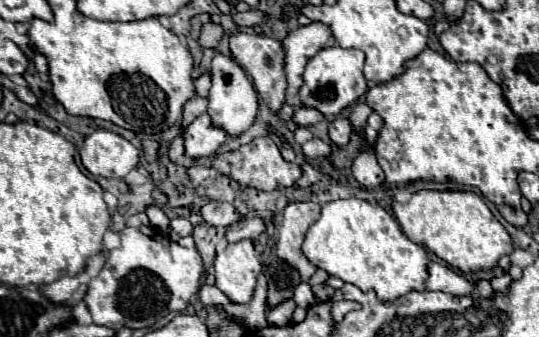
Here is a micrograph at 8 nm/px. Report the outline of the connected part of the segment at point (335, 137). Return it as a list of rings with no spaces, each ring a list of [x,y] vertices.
[[[338,118],[338,120],[330,122],[330,126],[328,126],[328,136],[338,148],[342,148],[350,142],[350,134],[352,134],[352,126],[346,118]]]

